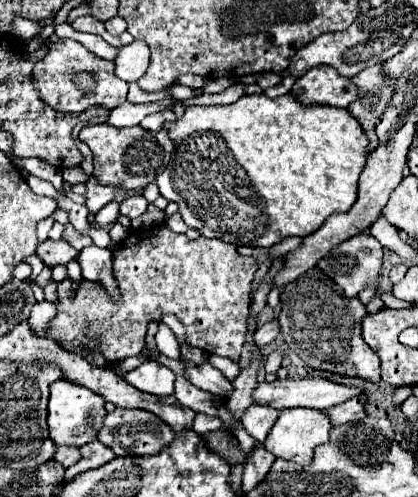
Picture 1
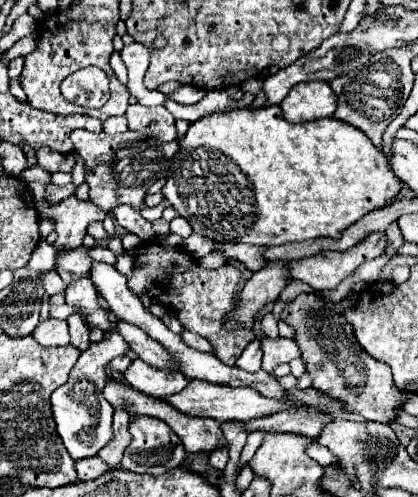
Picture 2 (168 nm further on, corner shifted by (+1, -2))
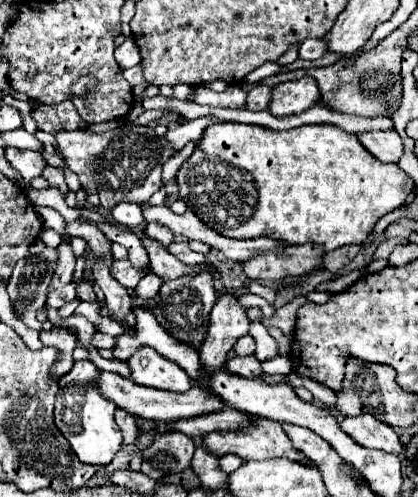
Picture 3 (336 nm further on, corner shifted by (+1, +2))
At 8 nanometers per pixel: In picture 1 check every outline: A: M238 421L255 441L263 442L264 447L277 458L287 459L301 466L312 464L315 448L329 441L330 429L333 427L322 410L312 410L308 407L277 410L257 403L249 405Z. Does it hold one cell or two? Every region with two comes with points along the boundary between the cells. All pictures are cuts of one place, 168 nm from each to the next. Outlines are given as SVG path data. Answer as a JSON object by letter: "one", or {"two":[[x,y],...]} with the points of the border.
{"A":{"two":[[280,410],[274,425],[263,442]]}}

